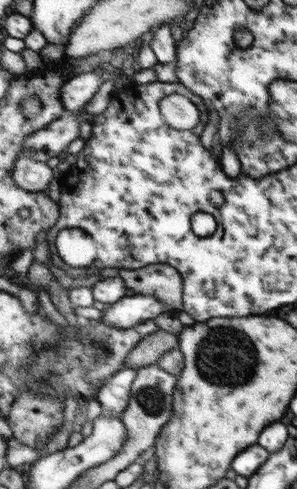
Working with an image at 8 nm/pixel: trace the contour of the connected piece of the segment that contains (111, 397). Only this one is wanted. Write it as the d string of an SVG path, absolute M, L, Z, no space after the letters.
M127 368L118 371L104 383L104 387L98 391L97 401L101 404L102 413L98 416L116 416L123 414L128 407L132 393L132 385L136 380L137 370Z

